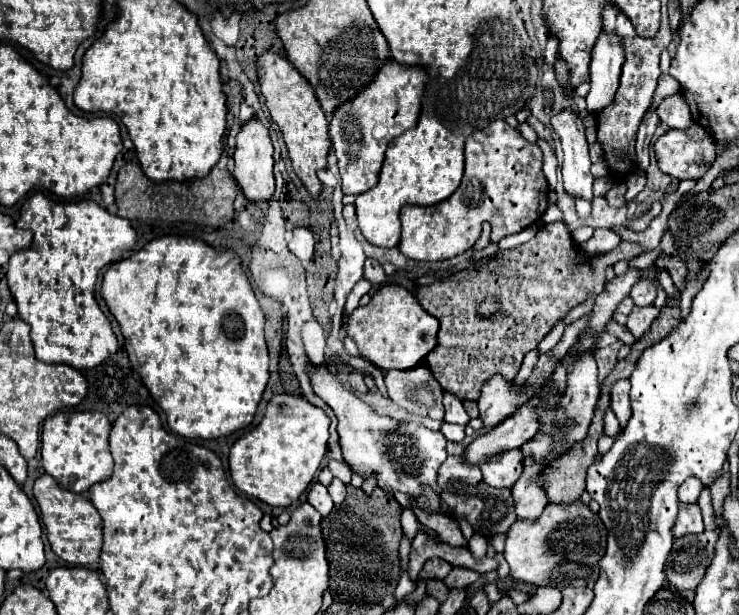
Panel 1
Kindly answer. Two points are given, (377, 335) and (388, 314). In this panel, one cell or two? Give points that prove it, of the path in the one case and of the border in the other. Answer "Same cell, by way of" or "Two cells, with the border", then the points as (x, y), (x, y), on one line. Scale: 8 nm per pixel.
Same cell, by way of (388, 326)

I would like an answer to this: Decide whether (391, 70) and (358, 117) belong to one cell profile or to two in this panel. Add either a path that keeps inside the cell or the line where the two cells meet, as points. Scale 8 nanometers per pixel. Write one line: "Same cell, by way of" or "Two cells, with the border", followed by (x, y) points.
Same cell, by way of (373, 91)

